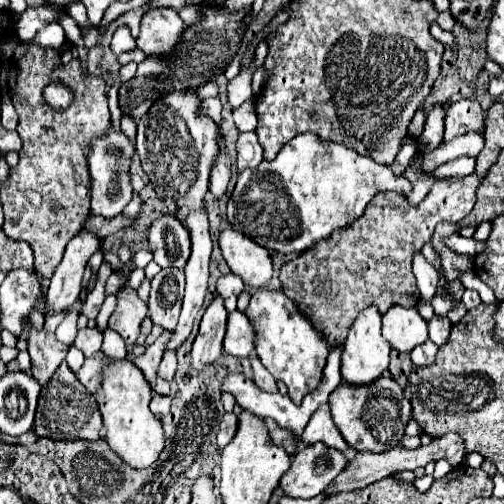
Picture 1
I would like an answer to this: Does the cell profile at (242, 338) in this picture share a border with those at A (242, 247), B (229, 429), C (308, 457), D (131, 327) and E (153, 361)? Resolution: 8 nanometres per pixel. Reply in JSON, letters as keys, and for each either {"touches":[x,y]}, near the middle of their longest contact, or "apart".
{"A":"apart","B":"apart","C":"apart","D":"apart","E":"apart"}

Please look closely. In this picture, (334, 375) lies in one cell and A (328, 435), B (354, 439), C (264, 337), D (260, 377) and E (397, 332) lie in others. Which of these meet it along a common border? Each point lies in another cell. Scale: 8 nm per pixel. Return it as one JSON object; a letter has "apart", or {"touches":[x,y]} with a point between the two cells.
{"A":{"touches":[310,418]},"B":{"touches":[333,391]},"C":{"touches":[318,382]},"D":{"touches":[260,388]},"E":"apart"}

